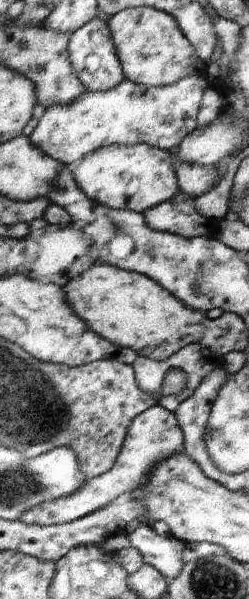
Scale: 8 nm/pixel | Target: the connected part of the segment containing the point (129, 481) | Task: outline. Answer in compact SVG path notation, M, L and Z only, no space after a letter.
M156 404L134 417L114 466L108 472L84 481L82 487L68 497L58 497L32 507L24 512L19 520L26 525L51 526L68 523L100 510L119 498L130 496L136 487L144 485L146 479L149 479L152 467L156 467L166 457L181 452L182 445L183 431L178 425L176 415L162 405Z

